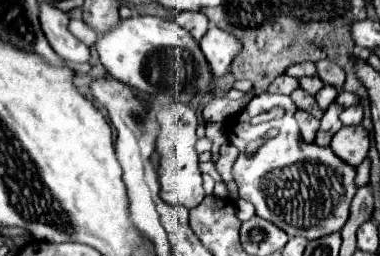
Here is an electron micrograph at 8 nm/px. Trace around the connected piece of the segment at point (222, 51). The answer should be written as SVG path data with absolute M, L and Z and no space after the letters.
M209 27L207 35L199 41L199 45L201 45L215 77L221 77L229 69L231 61L243 49L243 43L233 33L225 31L221 27Z

